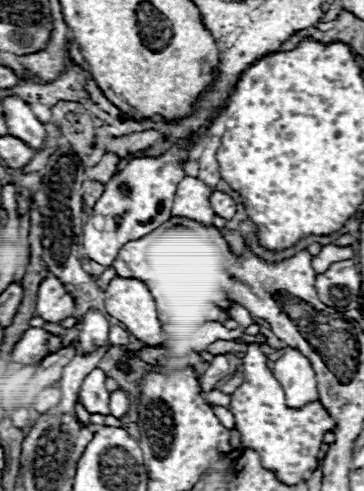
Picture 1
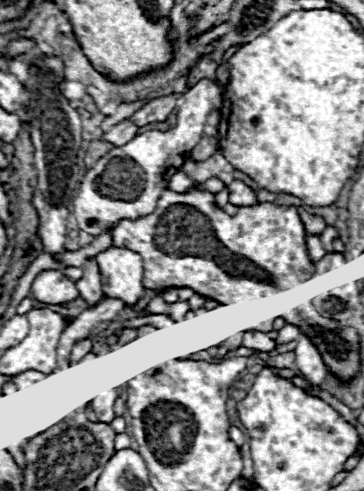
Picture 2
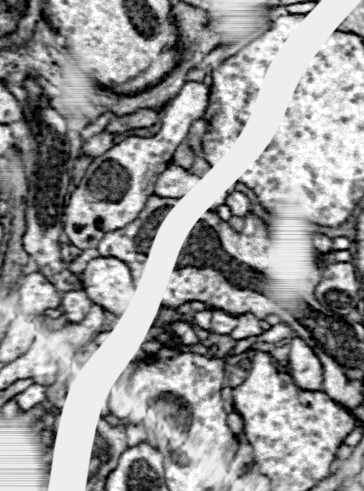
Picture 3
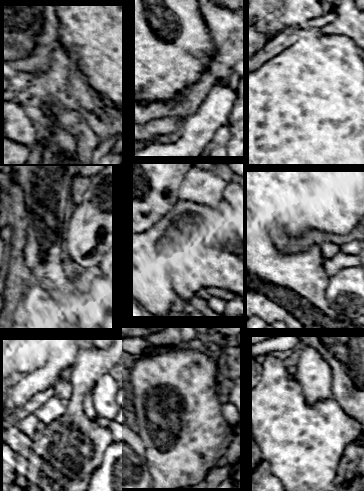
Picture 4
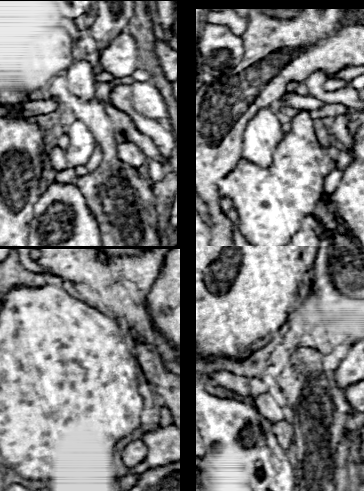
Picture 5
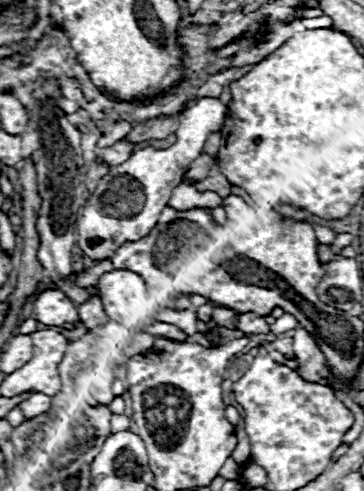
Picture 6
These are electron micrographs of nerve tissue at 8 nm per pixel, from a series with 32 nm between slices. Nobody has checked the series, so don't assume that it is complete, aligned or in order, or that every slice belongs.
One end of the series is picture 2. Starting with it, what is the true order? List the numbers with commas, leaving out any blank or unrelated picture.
2, 6, 3, 4, 5, 1

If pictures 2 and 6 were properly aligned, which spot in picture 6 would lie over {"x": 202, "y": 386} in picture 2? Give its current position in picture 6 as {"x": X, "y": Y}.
{"x": 200, "y": 366}

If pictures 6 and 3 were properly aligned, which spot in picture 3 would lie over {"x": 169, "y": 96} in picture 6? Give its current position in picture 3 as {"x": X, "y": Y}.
{"x": 157, "y": 82}

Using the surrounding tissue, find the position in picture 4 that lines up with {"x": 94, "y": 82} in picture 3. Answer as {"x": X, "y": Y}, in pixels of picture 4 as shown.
{"x": 106, "y": 98}

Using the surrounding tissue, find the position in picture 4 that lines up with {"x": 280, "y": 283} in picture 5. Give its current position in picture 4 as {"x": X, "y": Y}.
{"x": 94, "y": 46}

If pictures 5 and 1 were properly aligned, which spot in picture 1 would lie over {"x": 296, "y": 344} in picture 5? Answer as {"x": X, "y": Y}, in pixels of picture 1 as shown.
{"x": 81, "y": 99}

